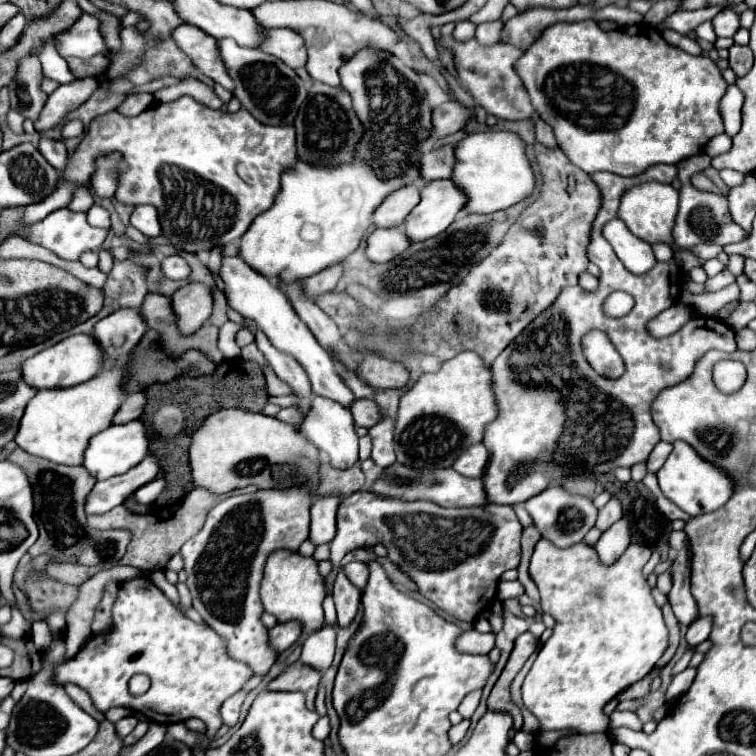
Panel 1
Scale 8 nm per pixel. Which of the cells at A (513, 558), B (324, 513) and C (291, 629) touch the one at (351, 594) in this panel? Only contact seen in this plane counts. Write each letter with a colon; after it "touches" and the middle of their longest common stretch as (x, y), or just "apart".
A: touches (333, 582)
B: apart
C: apart

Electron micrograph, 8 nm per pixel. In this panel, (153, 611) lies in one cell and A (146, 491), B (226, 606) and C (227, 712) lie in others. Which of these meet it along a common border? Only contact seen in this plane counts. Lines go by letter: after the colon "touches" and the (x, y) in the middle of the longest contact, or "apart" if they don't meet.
A: apart
B: touches (226, 650)
C: touches (223, 702)

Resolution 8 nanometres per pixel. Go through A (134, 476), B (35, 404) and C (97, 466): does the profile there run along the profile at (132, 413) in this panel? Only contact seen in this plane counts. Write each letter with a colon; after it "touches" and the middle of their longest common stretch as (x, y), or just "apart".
A: apart
B: touches (117, 409)
C: touches (126, 422)

